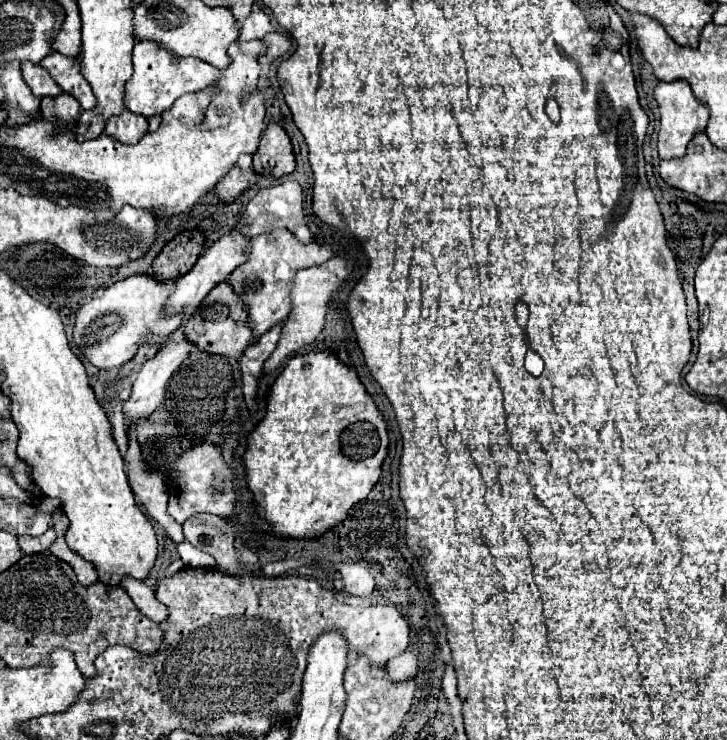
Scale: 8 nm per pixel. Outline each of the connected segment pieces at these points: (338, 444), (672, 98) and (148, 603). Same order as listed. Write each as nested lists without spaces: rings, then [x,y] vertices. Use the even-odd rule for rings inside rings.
[[[316,352],[316,354],[304,354],[304,356],[294,356],[286,368],[280,372],[280,376],[276,378],[272,390],[270,390],[270,396],[268,396],[268,406],[266,406],[266,414],[264,418],[256,424],[256,428],[248,434],[248,446],[246,446],[246,452],[242,456],[242,464],[244,464],[244,470],[246,470],[246,482],[254,494],[254,506],[256,506],[256,512],[260,518],[264,518],[270,526],[272,526],[272,532],[276,536],[284,536],[284,538],[318,538],[322,536],[326,530],[334,528],[336,524],[340,524],[346,516],[348,516],[348,510],[364,500],[372,486],[378,482],[380,478],[380,466],[388,454],[388,432],[386,432],[386,424],[384,424],[384,418],[382,414],[378,412],[376,404],[372,402],[372,398],[368,396],[366,388],[362,386],[362,382],[358,380],[356,376],[356,370],[342,364],[334,354],[330,352]]]
[[[684,80],[676,82],[658,82],[654,96],[660,106],[660,132],[658,132],[658,150],[660,158],[682,158],[686,152],[688,142],[706,128],[708,122],[708,108],[704,108],[702,102],[698,102],[690,90],[690,84]]]
[[[124,576],[122,582],[120,582],[120,586],[128,592],[128,596],[132,598],[132,602],[136,604],[136,608],[138,608],[144,616],[148,616],[148,618],[154,620],[154,622],[166,620],[166,616],[168,616],[166,606],[156,600],[154,590],[152,590],[146,582],[136,580],[136,578],[132,578],[132,576]]]

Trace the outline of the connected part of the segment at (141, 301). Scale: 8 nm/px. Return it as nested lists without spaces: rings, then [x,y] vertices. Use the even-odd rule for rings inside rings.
[[[148,274],[130,276],[112,284],[104,290],[102,296],[92,298],[76,312],[74,344],[78,344],[84,358],[100,370],[122,366],[136,354],[138,342],[144,338],[148,330],[152,330],[154,336],[166,336],[168,332],[180,328],[180,316],[162,316],[162,306],[166,298],[172,294],[172,288],[174,282],[156,282]]]

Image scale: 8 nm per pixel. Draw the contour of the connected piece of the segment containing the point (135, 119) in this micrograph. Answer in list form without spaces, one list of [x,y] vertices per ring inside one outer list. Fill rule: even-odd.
[[[124,110],[122,114],[114,116],[110,122],[108,122],[108,130],[110,130],[110,136],[118,138],[120,142],[124,144],[136,144],[136,140],[140,140],[144,134],[146,134],[146,128],[148,128],[148,122],[144,116],[140,114],[134,114],[130,110]]]

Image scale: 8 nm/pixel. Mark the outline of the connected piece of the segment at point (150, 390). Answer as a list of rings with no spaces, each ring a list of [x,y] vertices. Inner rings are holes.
[[[170,338],[164,348],[152,358],[148,360],[138,372],[136,372],[136,378],[132,382],[132,392],[130,392],[130,398],[122,402],[122,412],[126,416],[126,426],[134,426],[138,420],[146,418],[146,416],[152,416],[156,412],[156,408],[162,404],[164,400],[164,392],[166,392],[166,384],[168,384],[168,378],[172,376],[172,372],[178,370],[178,366],[188,358],[192,350],[192,344],[184,338]]]

